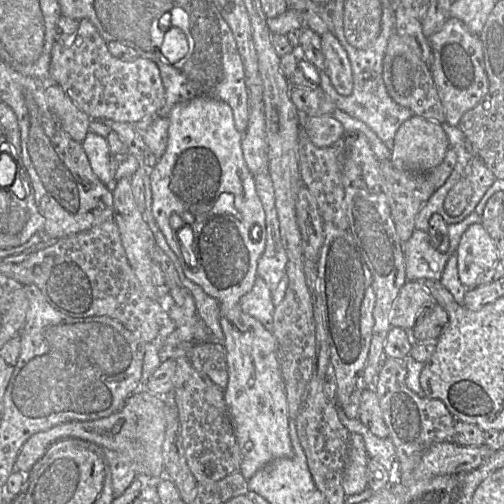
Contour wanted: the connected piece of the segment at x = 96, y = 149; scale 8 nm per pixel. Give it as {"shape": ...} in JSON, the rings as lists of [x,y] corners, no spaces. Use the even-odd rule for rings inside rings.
{"shape":[[[90,130],[81,145],[95,176],[111,187],[116,182],[115,173],[119,162],[111,154],[107,139]]]}

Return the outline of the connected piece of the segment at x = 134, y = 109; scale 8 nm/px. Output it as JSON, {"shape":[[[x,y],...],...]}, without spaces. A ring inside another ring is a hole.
{"shape":[[[88,19],[79,21],[70,46],[55,43],[49,74],[50,79],[91,119],[106,118],[116,122],[136,123],[147,115],[156,114],[165,102],[165,88],[157,64],[140,56],[132,61],[114,57]]]}

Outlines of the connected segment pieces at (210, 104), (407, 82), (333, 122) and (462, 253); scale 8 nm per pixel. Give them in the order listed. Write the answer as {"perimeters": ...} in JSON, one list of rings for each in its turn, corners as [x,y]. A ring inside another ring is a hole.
{"perimeters":[[[[197,97],[189,101],[176,104],[168,115],[170,126],[169,136],[166,151],[158,160],[157,164],[151,168],[150,182],[152,189],[152,213],[153,217],[163,233],[168,245],[178,257],[185,276],[193,283],[200,286],[203,291],[210,297],[216,299],[220,306],[219,321],[224,335],[223,346],[226,353],[226,364],[228,371],[228,383],[224,390],[225,403],[234,427],[236,440],[239,445],[241,454],[240,473],[248,481],[259,469],[264,467],[271,461],[279,458],[291,458],[294,455],[291,439],[289,436],[289,416],[287,407],[287,398],[285,387],[281,376],[279,361],[277,357],[277,341],[274,335],[265,329],[265,327],[250,315],[244,313],[239,305],[240,298],[248,293],[257,277],[257,264],[265,250],[266,244],[266,226],[265,226],[265,212],[260,198],[256,192],[254,175],[250,172],[246,165],[242,152],[242,137],[243,133],[238,131],[235,127],[233,111],[229,104],[224,101],[209,98]],[[173,214],[181,216],[185,222],[185,226],[190,227],[193,233],[193,250],[197,259],[197,266],[190,267],[184,258],[180,240],[178,238],[178,231],[171,226],[170,218]]],[[[396,30],[389,37],[382,76],[390,97],[399,105],[410,109],[414,116],[439,124],[446,121],[445,109],[430,67],[412,51]]],[[[332,115],[302,116],[301,128],[308,134],[312,143],[319,147],[329,147],[344,134],[345,129]]],[[[475,223],[467,228],[460,239],[456,255],[458,276],[467,289],[477,287],[477,280],[499,262],[497,248],[482,223]]]]}

